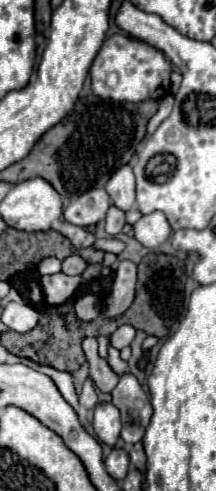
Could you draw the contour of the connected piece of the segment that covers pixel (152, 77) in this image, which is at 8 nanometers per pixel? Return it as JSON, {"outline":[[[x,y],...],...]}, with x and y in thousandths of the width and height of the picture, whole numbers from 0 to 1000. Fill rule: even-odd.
{"outline":[[[514,71],[421,132],[421,181],[468,202],[644,210],[671,202],[745,202],[782,189],[792,128],[755,104],[588,71]]]}

